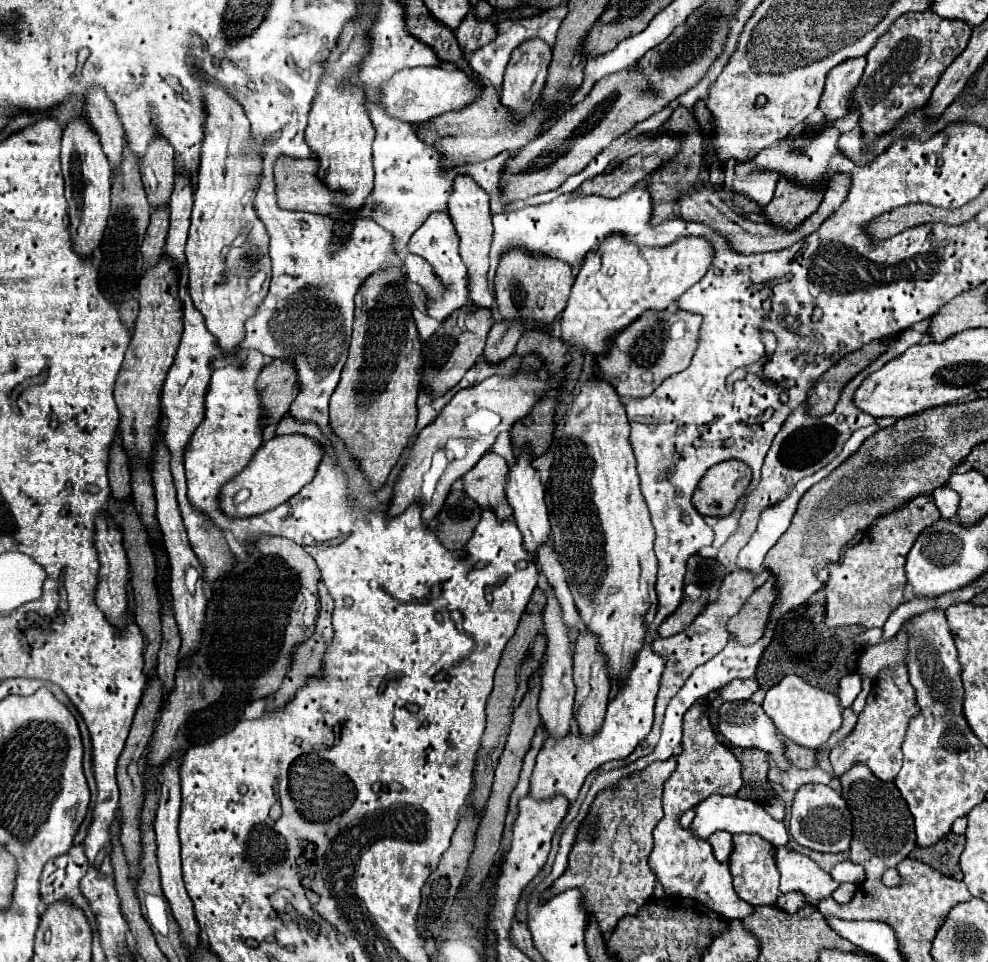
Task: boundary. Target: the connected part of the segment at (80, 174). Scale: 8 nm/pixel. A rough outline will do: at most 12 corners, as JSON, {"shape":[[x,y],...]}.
{"shape":[[83,118],[63,130],[73,250],[91,258],[113,178]]}

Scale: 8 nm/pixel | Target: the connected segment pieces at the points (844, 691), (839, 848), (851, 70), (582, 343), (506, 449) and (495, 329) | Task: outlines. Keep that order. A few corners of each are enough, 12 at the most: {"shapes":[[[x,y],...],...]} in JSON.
{"shapes":[[[859,674],[839,682],[839,706],[849,708],[861,692]],[[805,784],[789,834],[817,852],[845,852],[851,812],[825,784]],[[865,58],[841,62],[827,74],[819,104],[827,124],[849,114]],[[711,244],[587,256],[561,340],[597,360],[647,310],[665,310],[711,266]],[[503,432],[491,446],[491,452],[515,462],[509,442],[509,432]],[[495,322],[483,358],[499,364],[513,354],[523,334],[517,322]]]}

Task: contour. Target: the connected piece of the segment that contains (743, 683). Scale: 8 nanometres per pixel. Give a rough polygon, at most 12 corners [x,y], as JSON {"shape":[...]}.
{"shape":[[757,680],[729,682],[719,698],[723,702],[749,700],[759,688]]}

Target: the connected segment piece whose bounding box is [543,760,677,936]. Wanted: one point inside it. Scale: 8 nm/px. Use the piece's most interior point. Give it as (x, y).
(608, 862)

